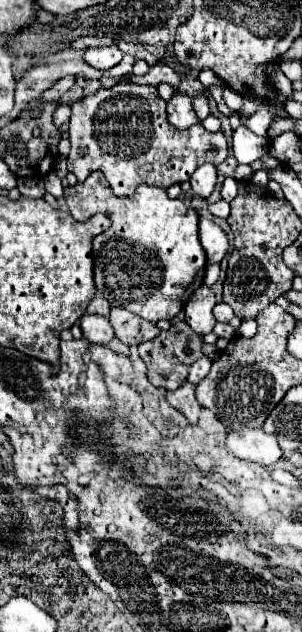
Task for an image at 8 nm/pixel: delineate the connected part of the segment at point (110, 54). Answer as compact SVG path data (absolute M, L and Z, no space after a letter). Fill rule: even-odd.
M107 46L107 48L89 48L83 56L87 64L99 70L109 70L115 64L119 64L123 58L123 52L117 46Z

